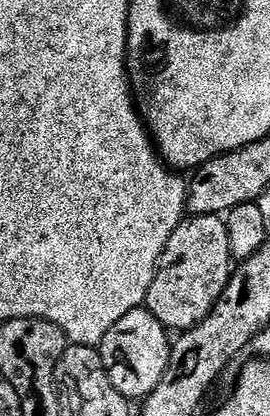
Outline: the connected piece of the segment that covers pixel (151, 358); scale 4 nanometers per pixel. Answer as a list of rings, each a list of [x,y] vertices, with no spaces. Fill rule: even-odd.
[[[142,307],[123,315],[123,319],[119,319],[119,323],[107,331],[101,340],[99,352],[103,367],[107,367],[107,375],[111,375],[111,383],[115,383],[118,391],[130,399],[144,399],[152,395],[155,387],[159,387],[159,379],[163,379],[169,366],[170,348],[170,330]]]

